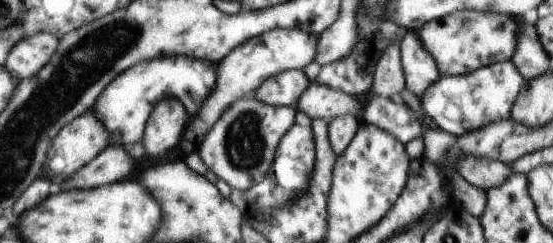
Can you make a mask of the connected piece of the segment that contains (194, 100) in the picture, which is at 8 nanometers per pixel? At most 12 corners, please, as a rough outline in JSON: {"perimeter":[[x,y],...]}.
{"perimeter":[[155,58],[115,77],[92,111],[111,143],[139,142],[153,106],[189,119],[217,62]]}

